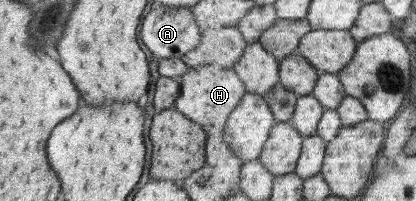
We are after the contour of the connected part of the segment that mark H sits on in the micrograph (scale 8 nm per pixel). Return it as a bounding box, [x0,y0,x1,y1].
[176,65,250,130]

